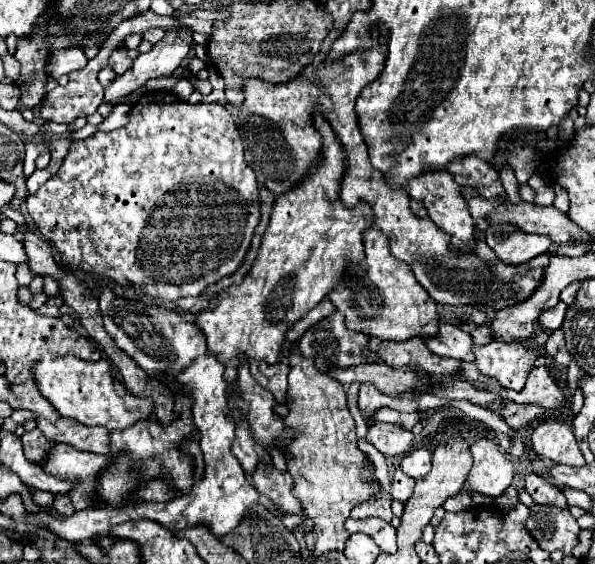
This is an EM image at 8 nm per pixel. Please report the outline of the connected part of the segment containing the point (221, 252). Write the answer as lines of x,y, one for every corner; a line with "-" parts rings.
152,92
152,94
142,96
132,106
130,122
124,128
118,128
112,132
96,132
94,136
90,136
86,140
74,140
68,150
68,156
62,160
60,170
44,186
40,186
36,194
30,194
26,198
26,208
32,216
36,228
40,230
40,234
54,242
54,246
62,254
62,260
66,262
68,268
82,270
88,274
100,274
104,278
112,278
120,286
136,286
144,296
148,294
148,298
154,298
158,304
170,304
170,302
176,302
178,298
186,298
186,296
200,296
208,284
214,284
214,282
230,276
232,272
236,272
246,258
254,230
260,222
260,200
258,200
256,174
252,172
252,168
248,168
248,164
244,160
242,140
240,140
240,134
236,134
236,124
234,124
232,114
220,104
182,102
172,92

